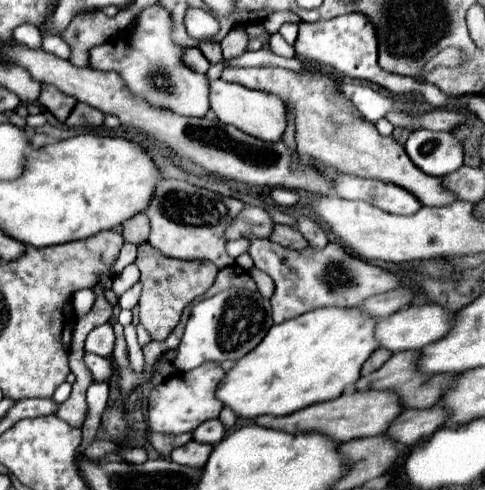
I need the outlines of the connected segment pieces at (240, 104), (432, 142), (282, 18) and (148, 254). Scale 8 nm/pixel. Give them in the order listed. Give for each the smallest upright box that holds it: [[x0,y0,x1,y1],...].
[[208,80,286,140],[406,130,464,176],[264,12,300,34],[136,242,218,340]]

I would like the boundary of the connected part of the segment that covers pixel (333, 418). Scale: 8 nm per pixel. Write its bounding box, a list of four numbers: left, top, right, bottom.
[256,390,402,442]

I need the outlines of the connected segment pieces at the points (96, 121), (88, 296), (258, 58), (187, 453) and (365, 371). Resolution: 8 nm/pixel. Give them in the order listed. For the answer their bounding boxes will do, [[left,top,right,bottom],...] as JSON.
[[68,104,104,126],[73,289,95,317],[225,50,304,70],[172,440,214,466],[362,348,392,376]]

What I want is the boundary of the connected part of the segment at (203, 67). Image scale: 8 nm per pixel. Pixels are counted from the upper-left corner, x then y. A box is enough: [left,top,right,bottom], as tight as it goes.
[184,48,210,74]

